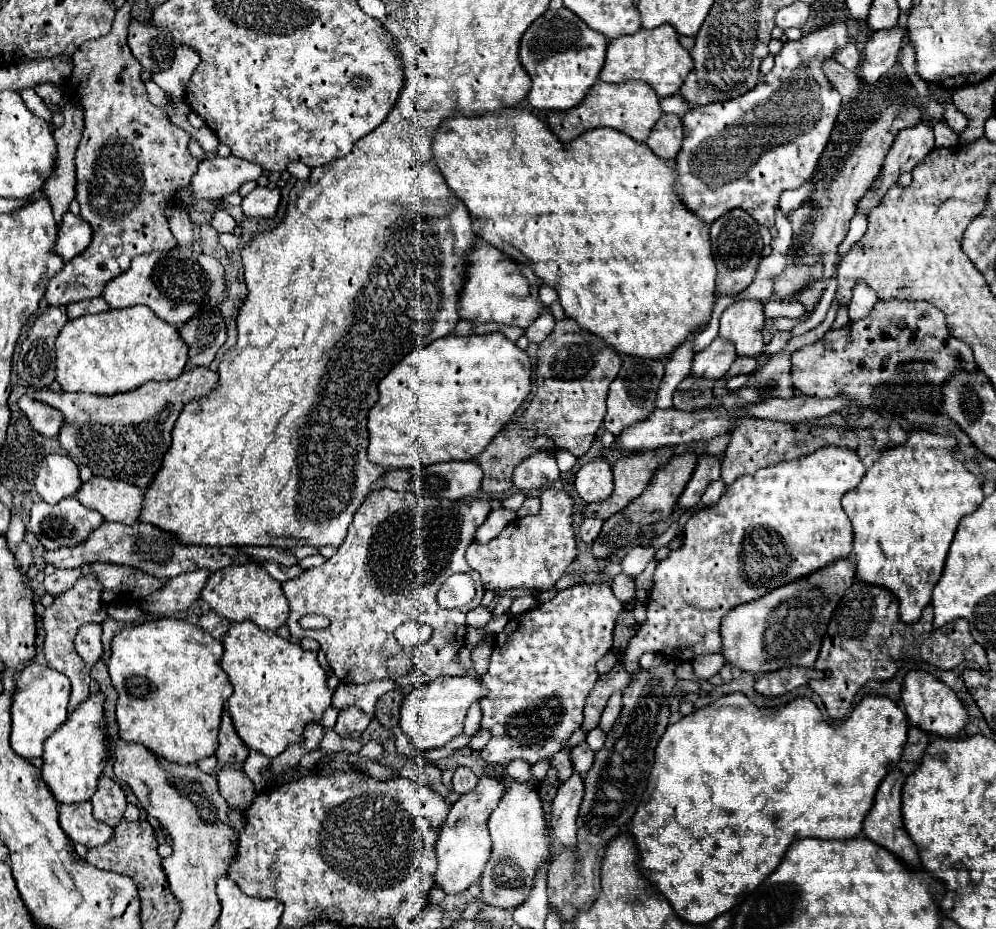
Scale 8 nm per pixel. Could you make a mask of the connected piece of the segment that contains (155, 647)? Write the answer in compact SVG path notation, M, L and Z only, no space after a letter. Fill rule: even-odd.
M160 619L134 625L116 635L112 641L108 673L118 691L118 735L128 743L144 745L158 757L180 765L190 765L214 755L218 749L218 731L224 703L232 695L228 675L220 667L222 651L222 641L214 639L208 631L188 621L176 619Z

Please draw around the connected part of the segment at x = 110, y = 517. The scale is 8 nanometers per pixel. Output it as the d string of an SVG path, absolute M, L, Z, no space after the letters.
M92 477L90 481L82 483L76 499L88 509L98 511L106 522L132 525L138 521L144 493L126 481Z

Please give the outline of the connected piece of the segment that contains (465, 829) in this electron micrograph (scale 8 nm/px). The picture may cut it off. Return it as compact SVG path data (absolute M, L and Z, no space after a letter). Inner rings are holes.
M482 775L478 779L478 785L464 793L448 813L446 823L440 829L440 837L436 843L436 855L438 855L438 871L434 875L434 881L446 891L446 893L462 893L466 891L474 881L480 879L482 869L486 861L490 859L490 833L488 833L488 817L498 807L498 801L502 799L502 793L506 787L498 777L494 775Z

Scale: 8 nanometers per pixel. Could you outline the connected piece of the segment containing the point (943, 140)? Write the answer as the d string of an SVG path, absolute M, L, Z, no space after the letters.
M944 121L934 123L934 135L936 135L936 147L954 147L958 143L958 133L954 133Z

